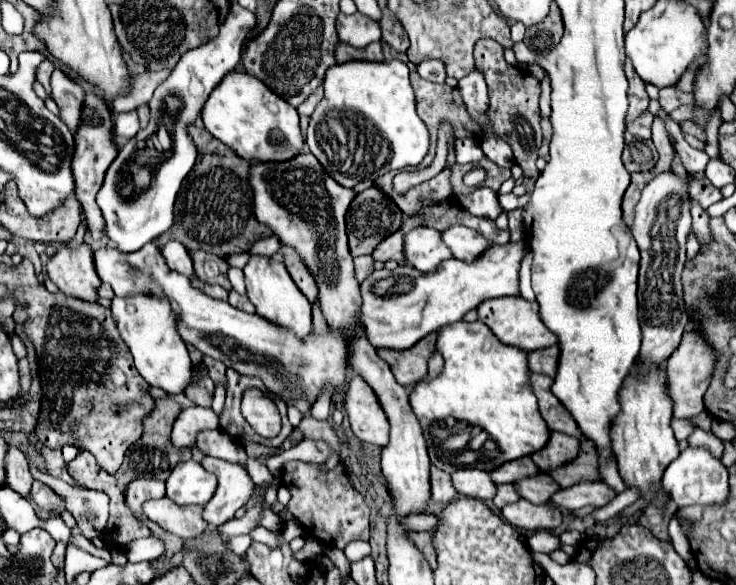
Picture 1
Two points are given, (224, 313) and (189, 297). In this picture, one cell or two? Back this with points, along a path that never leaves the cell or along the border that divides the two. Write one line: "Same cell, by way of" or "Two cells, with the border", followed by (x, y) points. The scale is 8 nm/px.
Same cell, by way of (207, 308)

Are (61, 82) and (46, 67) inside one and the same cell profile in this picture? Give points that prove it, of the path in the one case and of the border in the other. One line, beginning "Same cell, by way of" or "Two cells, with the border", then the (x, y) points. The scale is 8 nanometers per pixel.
Two cells, with the border (50, 95), (50, 78), (55, 68)

